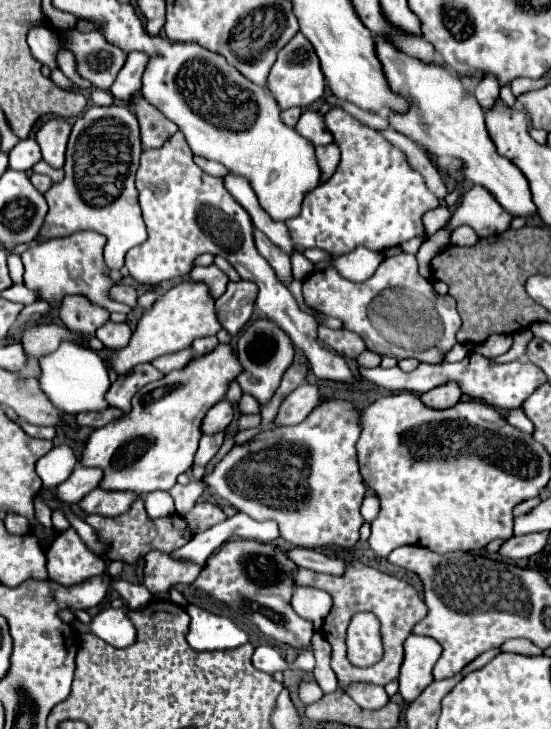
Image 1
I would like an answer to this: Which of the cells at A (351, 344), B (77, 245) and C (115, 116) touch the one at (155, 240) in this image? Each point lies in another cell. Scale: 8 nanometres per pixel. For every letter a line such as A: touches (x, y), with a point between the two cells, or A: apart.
A: touches (326, 346)
B: apart
C: touches (140, 209)

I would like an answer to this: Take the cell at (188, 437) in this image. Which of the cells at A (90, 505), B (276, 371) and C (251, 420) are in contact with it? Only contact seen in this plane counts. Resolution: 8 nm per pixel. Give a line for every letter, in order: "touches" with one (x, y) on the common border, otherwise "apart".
A: touches (119, 490)
B: touches (240, 363)
C: apart

